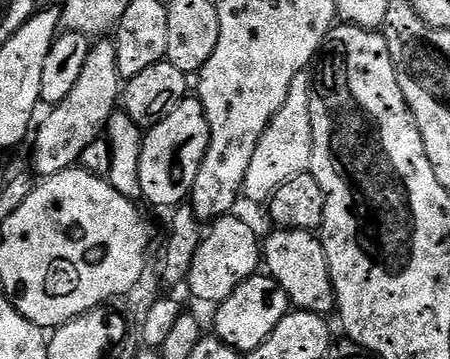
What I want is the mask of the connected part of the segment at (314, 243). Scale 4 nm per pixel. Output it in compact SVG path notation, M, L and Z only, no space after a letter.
M279 229L264 241L264 265L269 276L276 279L290 295L291 306L309 313L330 315L335 312L334 288L328 271L328 255L322 246L321 236L309 229Z

